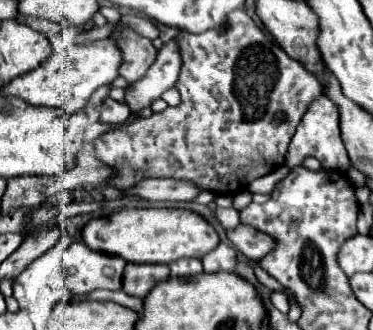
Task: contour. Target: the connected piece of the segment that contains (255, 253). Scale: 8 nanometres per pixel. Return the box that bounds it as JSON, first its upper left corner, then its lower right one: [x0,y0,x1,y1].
[228,224,276,262]

